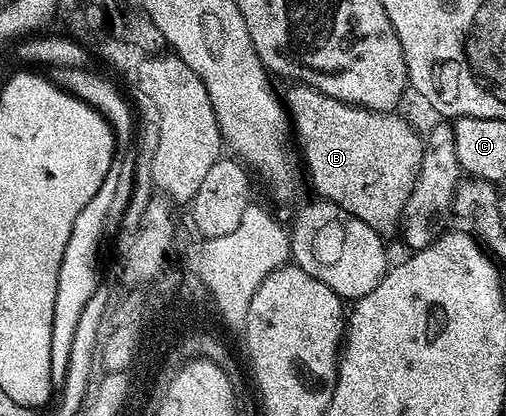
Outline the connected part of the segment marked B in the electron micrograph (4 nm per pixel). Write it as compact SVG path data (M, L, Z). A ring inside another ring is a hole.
M294 84L289 88L291 90L284 94L284 105L292 115L292 134L296 142L298 138L297 153L300 155L305 177L306 174L310 177L310 186L318 193L315 195L352 212L377 234L397 235L405 205L413 194L413 186L420 172L423 135L418 134L397 112L385 114L366 110L363 106L336 100L311 86Z

